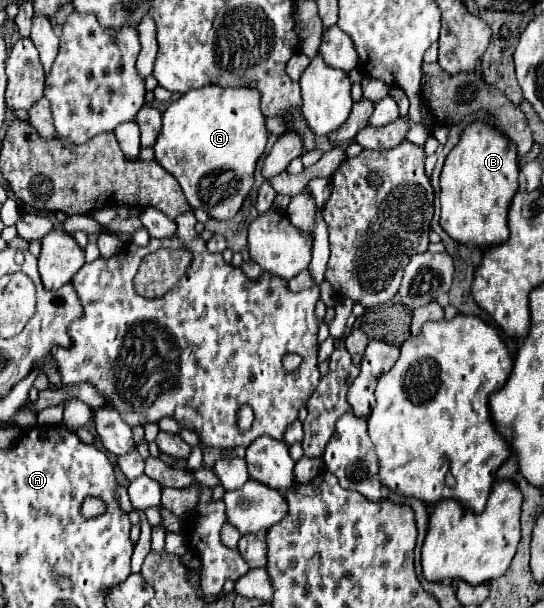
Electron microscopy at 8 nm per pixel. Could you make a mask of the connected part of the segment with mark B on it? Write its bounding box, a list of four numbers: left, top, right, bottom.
[440,122,520,246]

